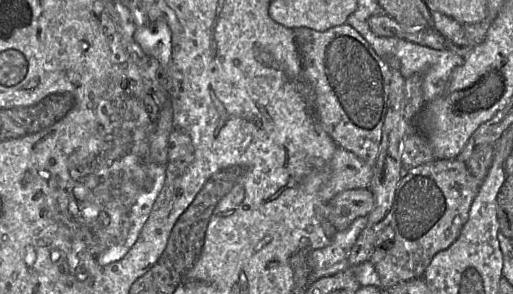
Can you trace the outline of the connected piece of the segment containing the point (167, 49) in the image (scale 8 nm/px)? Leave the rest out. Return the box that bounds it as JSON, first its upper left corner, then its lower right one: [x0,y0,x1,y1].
[134,25,172,65]

